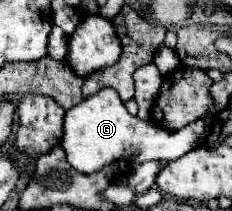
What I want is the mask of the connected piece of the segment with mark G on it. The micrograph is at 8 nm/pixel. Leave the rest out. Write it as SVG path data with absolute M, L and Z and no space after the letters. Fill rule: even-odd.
M110 87L98 91L96 95L82 99L76 107L66 111L64 117L64 137L60 141L66 161L80 173L94 173L106 165L112 165L120 159L128 161L130 165L142 161L172 161L180 155L188 153L192 147L202 145L206 137L208 121L198 119L184 129L168 131L156 127L152 121L144 121L138 115L130 115L124 107L122 99Z

